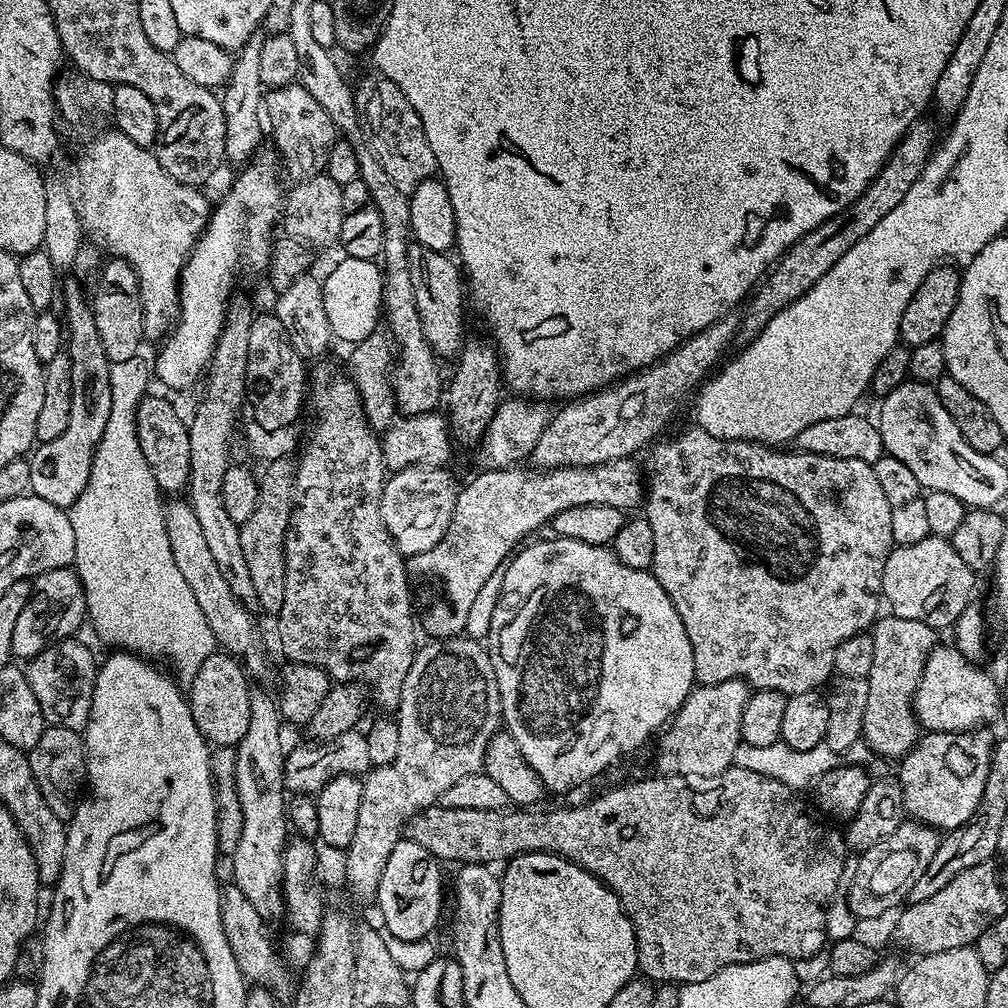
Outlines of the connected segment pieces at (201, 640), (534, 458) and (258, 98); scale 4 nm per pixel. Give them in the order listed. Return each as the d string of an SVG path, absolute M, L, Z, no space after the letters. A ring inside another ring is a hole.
M137 354L134 358L126 358L126 362L111 362L110 370L110 389L111 389L111 405L110 418L106 421L106 428L102 433L102 438L97 444L96 452L93 455L93 462L90 466L89 481L86 482L85 489L82 490L77 500L67 509L70 518L70 527L74 530L74 569L77 578L82 582L84 587L84 597L86 598L87 623L92 623L92 628L105 640L111 647L116 650L132 652L136 656L145 657L149 652L161 652L166 658L172 652L172 648L176 648L176 652L180 652L180 648L184 648L184 644L188 644L188 648L211 648L217 651L218 645L214 634L210 630L210 622L206 622L206 617L202 615L202 609L198 606L198 602L194 598L194 594L190 591L190 586L182 578L178 565L174 562L174 554L170 550L170 542L166 539L166 522L164 521L165 501L162 499L162 493L158 482L154 478L154 474L150 470L150 466L146 462L146 454L142 454L142 446L138 446L138 430L136 429L136 415L138 414L138 406L142 402L142 398L149 391L148 374L150 378L150 364L143 360L143 355Z
M732 314L723 316L718 322L706 326L706 330L689 336L674 351L647 368L575 402L565 403L568 405L557 416L555 413L546 430L542 430L542 438L538 438L538 446L534 446L531 454L531 463L536 463L533 465L540 470L561 466L593 468L596 464L635 457L639 448L647 449L661 435L659 432L671 422L684 395L691 388L701 387L705 377L717 367L720 355L737 336L737 317Z
M251 36L232 62L232 73L222 92L224 117L226 118L225 157L233 160L236 166L243 166L257 155L260 144L260 124L262 128L262 109L266 89L260 77L260 51L264 36Z

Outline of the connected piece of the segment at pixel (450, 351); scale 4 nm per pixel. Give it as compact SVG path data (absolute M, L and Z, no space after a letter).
M415 242L408 245L406 257L409 263L410 281L414 290L414 303L418 310L418 316L421 319L422 332L425 335L426 342L429 343L429 346L431 346L437 357L455 357L466 340L466 337L464 337L464 296L466 300L466 280L462 275L461 265L453 257L452 261L450 258L451 255L448 252L430 250L430 246L422 246Z

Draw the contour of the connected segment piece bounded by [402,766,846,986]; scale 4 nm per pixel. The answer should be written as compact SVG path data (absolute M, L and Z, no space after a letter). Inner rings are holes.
M735 766L725 769L722 775L724 789L720 792L720 805L709 816L703 816L692 801L692 788L683 776L661 776L651 774L645 780L632 780L629 784L620 784L577 808L556 808L553 812L534 812L538 810L458 810L448 808L442 803L431 804L428 808L419 808L408 820L402 833L403 839L418 842L430 854L441 862L456 860L461 864L486 864L489 866L507 862L513 856L521 856L523 852L553 852L555 856L564 856L579 868L584 868L592 876L596 876L618 898L624 907L624 913L632 924L636 935L636 962L639 971L649 981L667 982L677 986L702 982L718 970L731 964L745 964L761 960L767 956L784 956L793 962L808 960L825 951L824 927L828 924L828 903L840 884L840 875L844 872L844 852L846 853L846 836L843 831L823 824L810 809L804 808L800 801L801 793L777 780L766 778L762 774L754 774L749 768Z

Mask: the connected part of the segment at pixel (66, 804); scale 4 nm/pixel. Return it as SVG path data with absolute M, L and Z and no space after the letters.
M45 727L42 738L38 738L38 742L34 742L34 746L27 749L26 755L30 762L30 774L34 782L38 782L38 790L42 790L46 806L50 806L50 810L54 810L60 820L71 820L85 791L88 774L83 735L65 728Z

